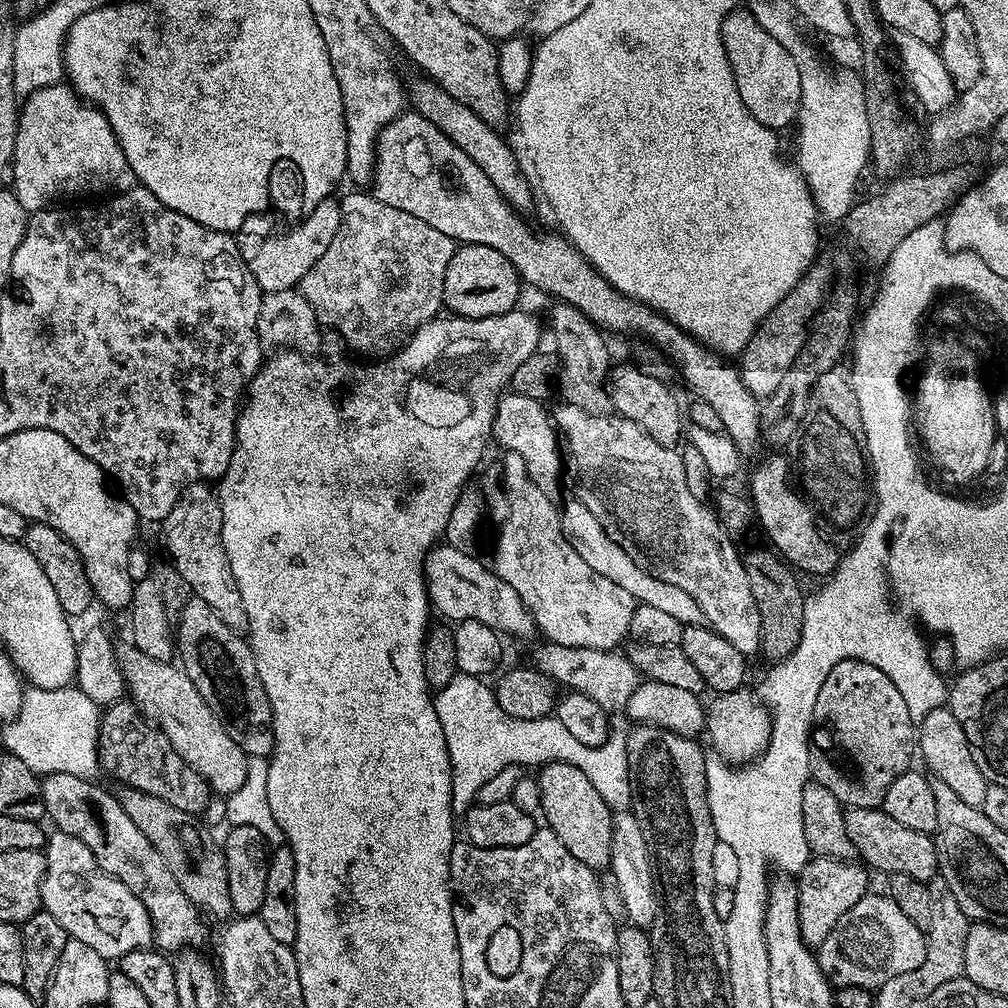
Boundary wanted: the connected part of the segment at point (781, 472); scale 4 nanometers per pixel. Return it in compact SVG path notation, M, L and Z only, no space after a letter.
M768 456L752 472L750 503L758 524L768 535L767 543L793 569L827 578L835 573L836 565L842 559L841 553L820 532L818 516L811 503L797 489L796 492L788 481L788 460L784 456Z

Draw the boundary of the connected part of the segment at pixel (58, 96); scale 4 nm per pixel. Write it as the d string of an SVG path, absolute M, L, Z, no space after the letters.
M64 82L33 92L23 101L11 172L11 191L16 193L18 202L22 202L22 206L30 214L63 201L60 200L63 196L92 196L95 192L112 194L117 190L127 190L137 183L136 176L128 169L122 146L117 142L110 122L100 113L99 108L81 100Z

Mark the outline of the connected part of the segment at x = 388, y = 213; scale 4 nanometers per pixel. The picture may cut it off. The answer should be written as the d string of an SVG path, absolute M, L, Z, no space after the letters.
M352 190L356 192L348 192L345 196L339 197L340 201L340 229L338 234L334 234L334 242L330 242L326 254L322 254L322 258L318 258L318 262L314 262L314 266L310 266L308 273L301 278L298 290L305 298L308 299L310 306L316 311L316 317L319 323L325 329L336 329L340 332L345 340L347 347L354 353L361 352L364 358L384 358L389 355L397 347L398 340L395 336L399 332L403 334L411 333L413 330L427 324L428 321L437 319L438 312L432 303L441 299L444 290L444 275L446 274L446 266L450 262L450 258L456 253L458 247L457 241L451 240L446 234L434 230L434 226L426 226L426 222L422 222L422 218L414 218L414 214L406 214L406 210L398 210L398 206L386 206L386 202L376 199L375 196L364 190Z

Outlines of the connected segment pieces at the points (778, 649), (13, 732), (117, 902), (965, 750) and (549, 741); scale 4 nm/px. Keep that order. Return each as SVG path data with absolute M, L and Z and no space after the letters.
M763 547L752 548L748 553L745 551L742 559L746 578L750 582L750 594L754 594L754 602L760 611L763 655L768 655L772 662L779 662L798 646L806 596L800 593L797 573L775 551Z
M27 687L21 693L20 709L6 725L2 734L5 751L18 757L37 775L87 773L88 764L98 758L100 718L99 705L93 703L80 688Z
M59 830L53 833L47 837L43 849L44 861L48 864L40 895L43 911L58 918L71 939L94 946L109 962L119 961L135 948L149 947L154 935L146 906L142 906L125 884L100 869L86 842Z
M945 706L930 710L930 714L926 714L924 719L919 721L918 752L919 755L920 752L924 755L929 768L927 771L935 779L946 782L954 790L954 794L958 794L958 798L966 802L966 806L983 809L990 780L981 764L974 762L974 754L966 738L966 730L962 730L962 722L954 718L951 708Z
M458 672L446 687L439 689L434 696L433 704L435 712L438 714L439 722L442 723L443 733L446 735L447 750L450 754L452 768L452 811L455 815L462 816L468 811L470 805L476 800L476 792L482 790L482 786L498 770L502 770L511 764L525 766L524 764L536 764L542 766L554 760L565 760L568 764L578 766L590 782L594 782L594 790L602 794L602 798L613 809L624 810L633 803L634 785L630 779L628 771L628 741L622 731L613 731L608 740L602 746L583 745L578 742L578 738L570 735L570 730L562 726L562 722L557 720L555 715L548 715L533 720L520 720L504 712L499 704L495 691L491 687L484 685L485 681L479 676L467 676Z

